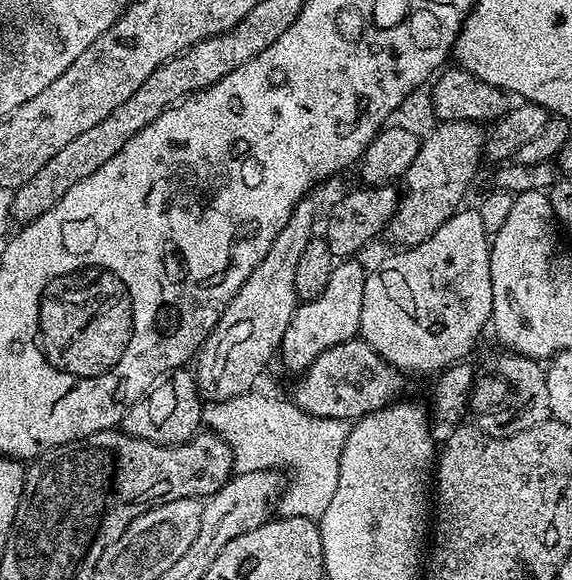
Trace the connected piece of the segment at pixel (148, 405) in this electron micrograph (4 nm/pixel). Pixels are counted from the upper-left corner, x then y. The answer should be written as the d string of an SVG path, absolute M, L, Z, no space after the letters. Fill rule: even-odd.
M177 369L161 379L126 412L122 424L124 434L167 447L188 442L201 427L202 396L196 385L195 374L188 369Z

